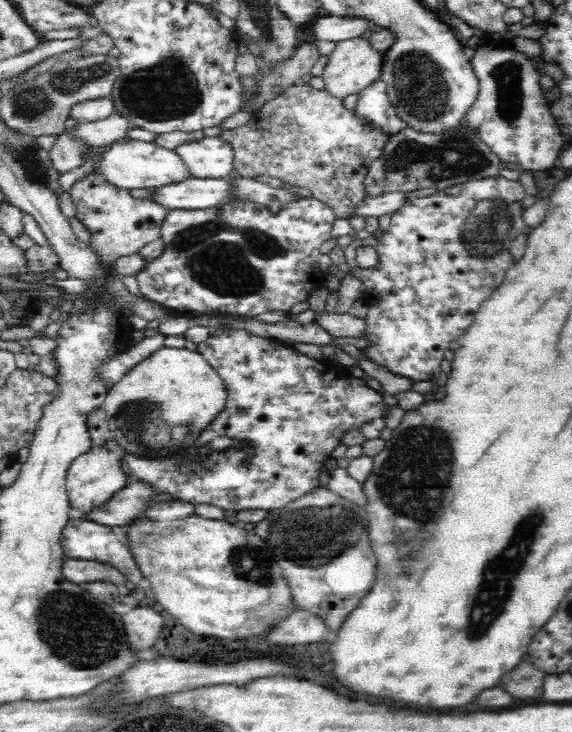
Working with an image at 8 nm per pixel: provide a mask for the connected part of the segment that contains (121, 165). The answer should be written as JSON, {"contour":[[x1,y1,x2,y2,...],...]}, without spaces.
{"contour":[[126,140,104,149,103,161,100,163,99,168,106,175,108,182,130,190,149,188,157,191,196,178,177,151,164,148,155,143,141,142,140,140]]}

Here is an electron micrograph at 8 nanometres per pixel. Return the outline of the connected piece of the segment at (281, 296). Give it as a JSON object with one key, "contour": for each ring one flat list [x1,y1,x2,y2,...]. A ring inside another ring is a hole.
{"contour":[[309,195,304,200,300,200,300,204,286,206,280,211,272,211,262,204,251,201,234,202,230,206,220,206,220,208,208,210,170,209,170,213,165,216,161,226,161,237,164,239,166,248,159,257,151,260,144,270,135,275,139,290,148,301,167,306,172,312,179,312,188,317,196,315,208,317,247,315,252,318,258,314,264,314,264,312,285,312,288,315,292,306,308,301,312,292,324,284,326,275,319,268,318,260,322,254,319,246,331,237,330,230,332,230,336,219,336,215,330,208]]}

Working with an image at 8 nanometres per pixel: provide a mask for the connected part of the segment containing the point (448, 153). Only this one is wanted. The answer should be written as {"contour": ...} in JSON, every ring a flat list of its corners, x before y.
{"contour":[[462,124,456,132,422,135,405,127,394,133,384,154,370,164,370,172,365,180,368,197,384,192,411,192,420,188,436,187,439,191,471,180,499,176,502,161,478,139,476,133,463,130]]}

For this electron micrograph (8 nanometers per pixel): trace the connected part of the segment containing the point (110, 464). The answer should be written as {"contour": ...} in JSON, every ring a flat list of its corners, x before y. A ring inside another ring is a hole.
{"contour":[[92,446,86,454,75,458,67,470,66,488,72,512,90,515,92,511,103,507,126,486,128,475,120,453,109,452,104,446]]}

